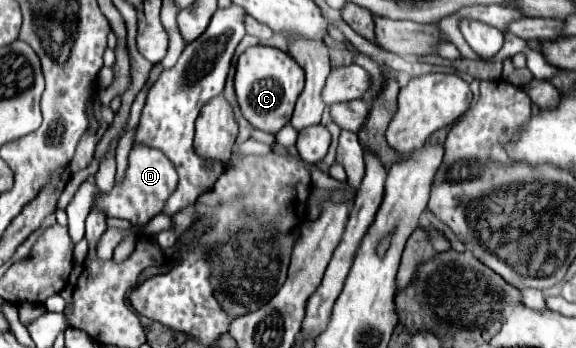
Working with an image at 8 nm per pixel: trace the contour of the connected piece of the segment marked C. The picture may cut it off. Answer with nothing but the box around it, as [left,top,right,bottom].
[234,44,304,134]

